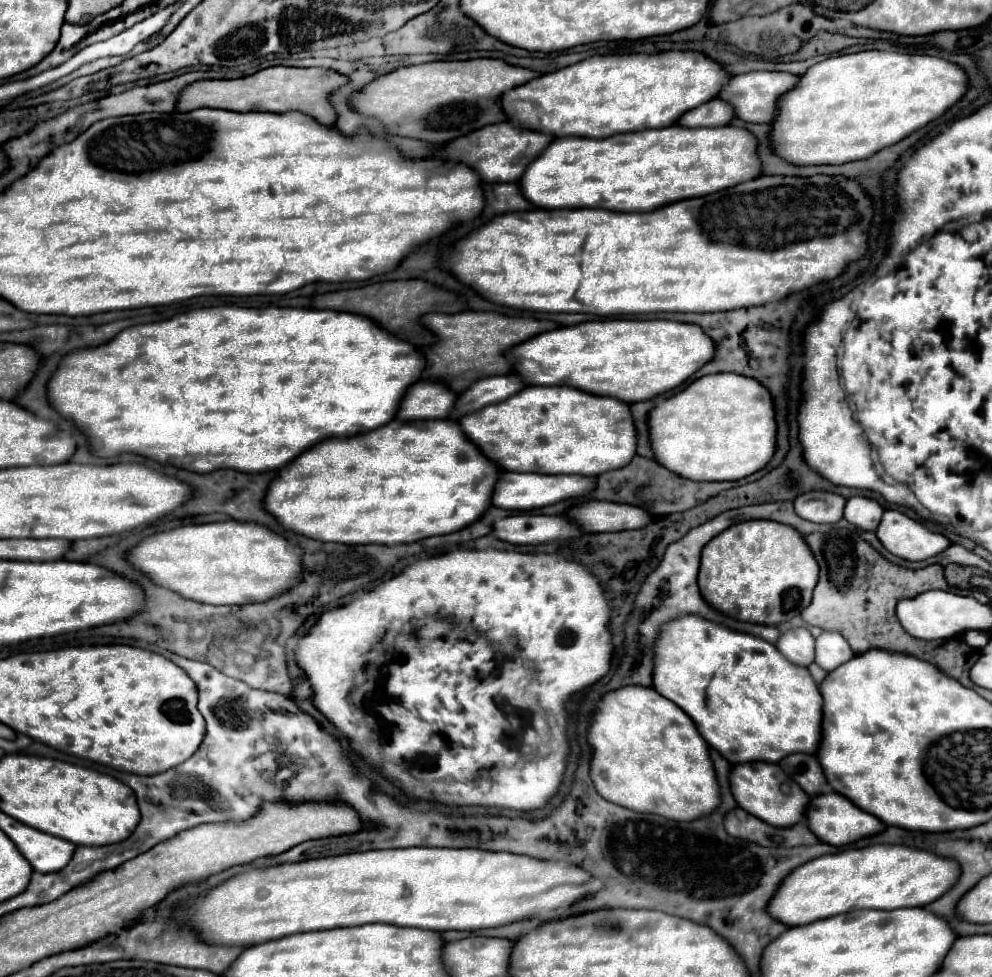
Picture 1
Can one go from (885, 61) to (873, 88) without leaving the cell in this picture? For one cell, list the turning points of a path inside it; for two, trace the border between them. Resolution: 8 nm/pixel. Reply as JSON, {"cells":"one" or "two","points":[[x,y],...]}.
{"cells":"one","points":[[874,88]]}

